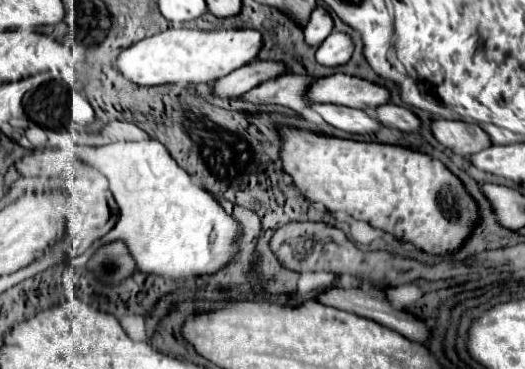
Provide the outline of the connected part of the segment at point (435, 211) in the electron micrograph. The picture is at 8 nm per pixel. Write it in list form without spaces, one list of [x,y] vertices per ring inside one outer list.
[[[280,128],[280,134],[284,170],[310,202],[320,202],[330,212],[344,210],[430,254],[460,248],[476,222],[476,204],[462,182],[432,156],[402,146],[340,140],[294,128]]]

